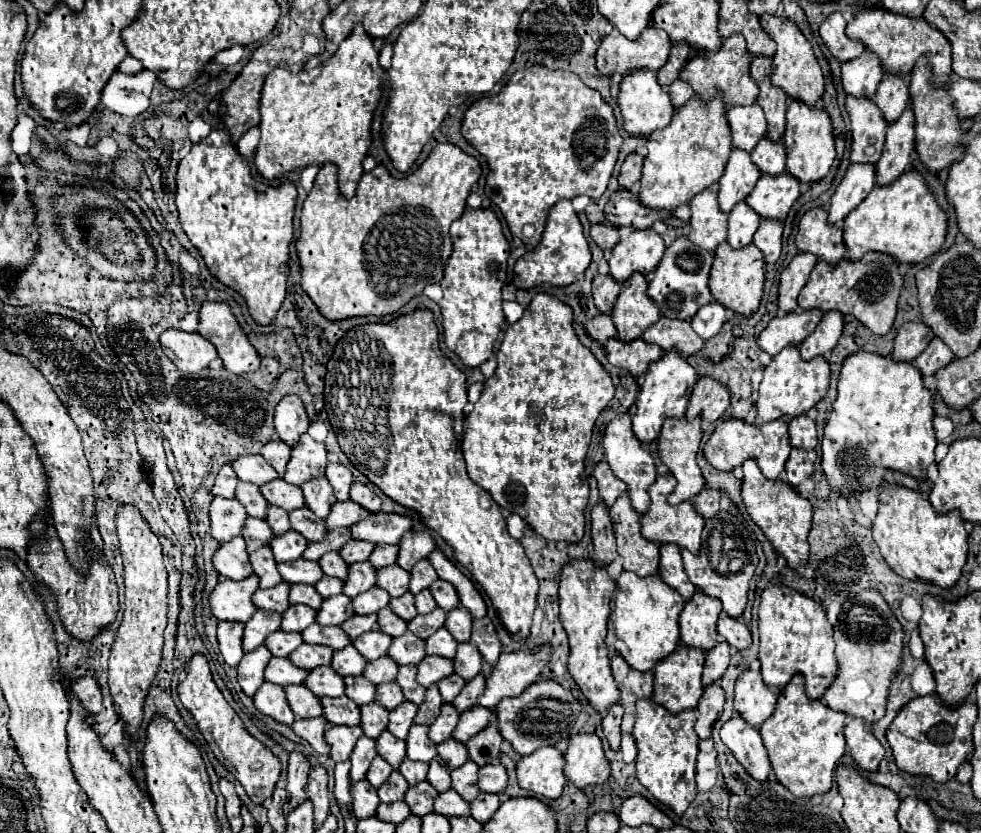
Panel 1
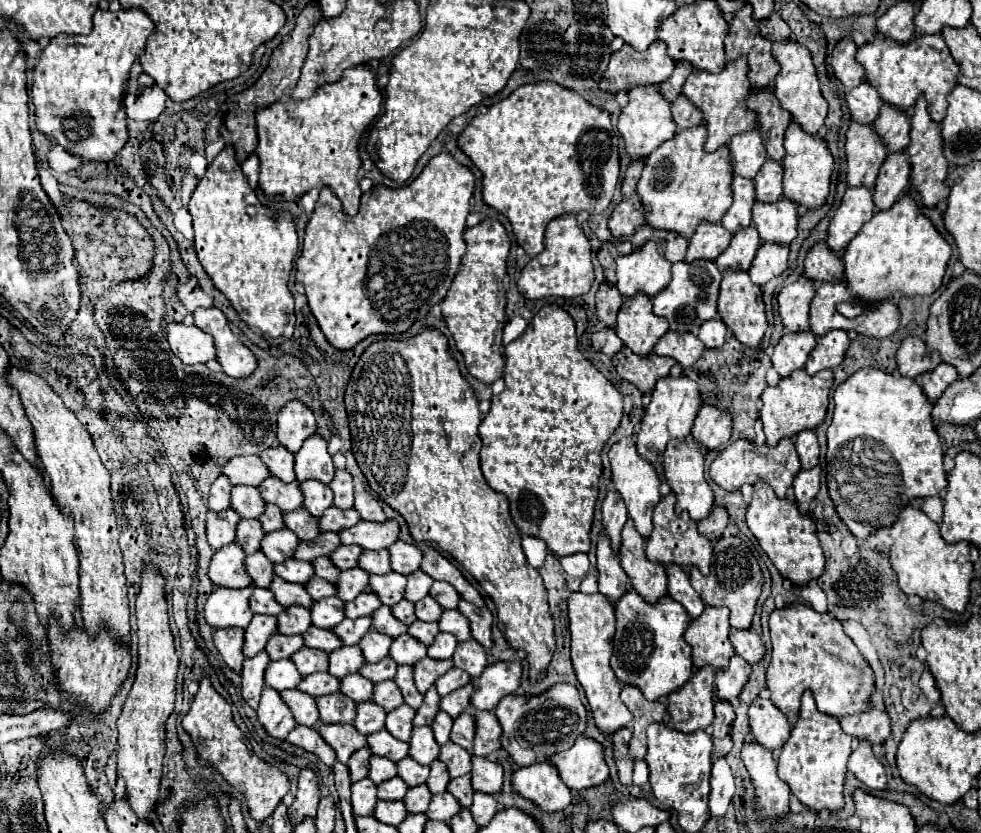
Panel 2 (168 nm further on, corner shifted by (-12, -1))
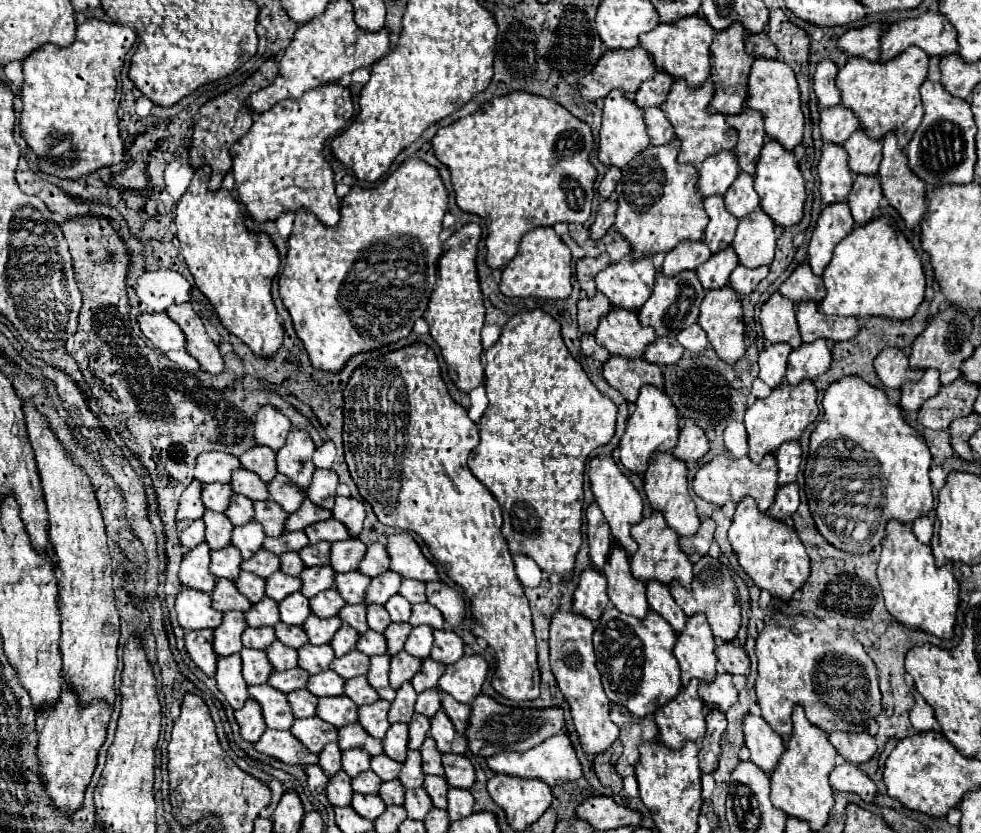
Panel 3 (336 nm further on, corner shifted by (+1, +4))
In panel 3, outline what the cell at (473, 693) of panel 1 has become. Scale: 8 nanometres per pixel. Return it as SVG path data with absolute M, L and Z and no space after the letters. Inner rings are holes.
M427 689L427 691L417 695L417 701L415 701L415 711L417 713L421 713L421 715L431 719L439 709L441 709L439 689Z

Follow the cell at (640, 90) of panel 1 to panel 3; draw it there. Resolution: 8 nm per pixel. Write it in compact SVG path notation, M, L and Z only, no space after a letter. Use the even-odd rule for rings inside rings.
M619 89L611 91L603 103L603 123L601 123L599 145L597 145L599 161L607 167L623 169L635 155L647 149L647 145L649 145L649 137L643 121L643 111L631 99L627 99Z

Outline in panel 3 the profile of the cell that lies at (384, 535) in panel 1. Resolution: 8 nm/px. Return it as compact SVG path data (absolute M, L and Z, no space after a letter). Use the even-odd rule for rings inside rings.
M325 519L325 521L313 523L311 527L305 529L305 533L309 537L309 543L319 543L319 541L333 543L333 541L345 541L345 539L349 539L347 529L337 519Z

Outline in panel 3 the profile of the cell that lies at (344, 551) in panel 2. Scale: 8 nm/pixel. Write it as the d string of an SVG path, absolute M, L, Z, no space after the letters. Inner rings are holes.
M321 541L315 545L305 545L299 551L299 557L303 559L305 567L313 567L313 565L329 565L329 547L331 543Z

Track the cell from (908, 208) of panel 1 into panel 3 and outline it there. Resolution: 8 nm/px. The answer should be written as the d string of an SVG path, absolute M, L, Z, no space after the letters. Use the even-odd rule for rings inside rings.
M879 217L867 225L855 227L851 235L847 235L839 243L839 247L835 247L833 259L825 267L823 283L825 283L827 295L817 309L823 311L825 315L845 315L845 317L871 315L871 317L883 317L883 319L895 319L895 321L911 319L919 303L923 301L923 293L925 293L925 275L923 275L921 257L913 251L909 241L889 225L887 217Z

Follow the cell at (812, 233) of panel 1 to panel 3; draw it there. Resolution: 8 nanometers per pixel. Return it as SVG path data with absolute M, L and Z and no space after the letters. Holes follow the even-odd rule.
M803 263L799 265L789 279L785 279L779 287L779 293L783 297L787 297L789 301L793 301L795 305L803 303L803 301L815 301L821 303L823 295L825 295L825 287L823 287L823 279L813 275L809 265Z

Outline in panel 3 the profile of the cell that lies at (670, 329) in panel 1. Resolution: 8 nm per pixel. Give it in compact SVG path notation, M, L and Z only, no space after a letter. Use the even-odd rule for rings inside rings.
M659 337L655 343L651 343L643 355L643 359L647 363L653 365L675 365L681 355L683 355L683 347L675 337Z

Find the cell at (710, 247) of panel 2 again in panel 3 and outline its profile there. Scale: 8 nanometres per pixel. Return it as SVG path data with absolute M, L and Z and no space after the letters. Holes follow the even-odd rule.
M695 241L695 243L679 243L679 247L675 247L675 251L669 251L665 255L661 273L671 277L677 275L679 271L691 271L697 269L701 263L705 263L711 257L705 241Z

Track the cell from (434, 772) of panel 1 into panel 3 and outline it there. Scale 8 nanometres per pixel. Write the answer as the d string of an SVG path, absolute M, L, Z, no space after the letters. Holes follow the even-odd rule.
M407 751L407 759L403 761L399 781L405 789L417 789L417 787L423 785L423 771L421 771L419 751Z

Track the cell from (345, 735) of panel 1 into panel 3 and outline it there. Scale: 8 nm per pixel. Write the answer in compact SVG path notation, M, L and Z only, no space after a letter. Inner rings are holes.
M295 719L291 725L291 735L297 737L311 753L319 753L327 743L337 739L337 729L323 719Z

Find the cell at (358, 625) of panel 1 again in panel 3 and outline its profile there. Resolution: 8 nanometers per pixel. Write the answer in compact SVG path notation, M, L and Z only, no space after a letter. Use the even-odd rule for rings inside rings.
M309 615L309 619L303 623L303 631L307 633L311 645L325 645L325 643L329 643L333 639L339 625L341 625L339 617L317 619L315 615Z

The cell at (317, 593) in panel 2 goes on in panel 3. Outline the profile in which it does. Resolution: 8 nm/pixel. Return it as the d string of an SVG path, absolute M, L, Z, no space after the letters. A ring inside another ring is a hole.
M275 573L275 575L269 575L267 577L267 587L265 587L265 595L275 599L275 601L281 601L285 599L287 595L295 593L301 589L301 581L297 577L291 577L291 575L283 575L283 573Z

